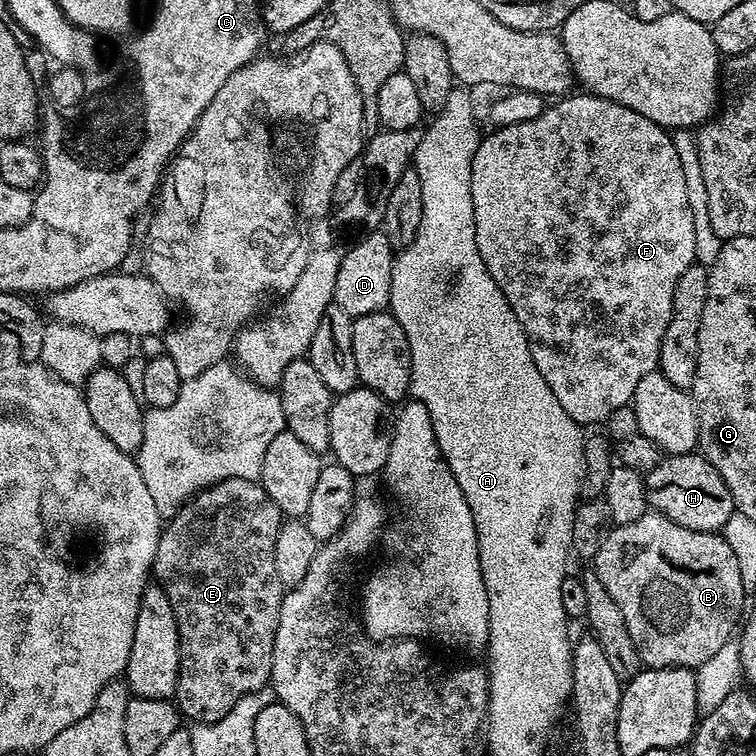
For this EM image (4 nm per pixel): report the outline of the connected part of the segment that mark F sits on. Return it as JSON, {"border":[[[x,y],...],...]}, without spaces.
{"border":[[[568,94],[555,102],[549,103],[538,118],[530,122],[518,122],[514,126],[497,127],[481,139],[474,154],[472,173],[470,174],[470,194],[472,195],[472,213],[478,254],[486,262],[490,278],[502,290],[510,310],[518,318],[522,330],[528,339],[528,349],[534,358],[534,366],[546,378],[546,386],[554,390],[554,398],[562,402],[562,410],[574,418],[581,426],[599,425],[607,420],[618,406],[631,404],[638,382],[646,374],[657,371],[660,363],[660,343],[662,334],[672,317],[674,306],[674,288],[678,278],[696,260],[694,254],[694,214],[690,210],[690,198],[686,198],[686,177],[682,174],[682,158],[674,150],[669,129],[650,122],[638,110],[630,110],[613,100],[591,94]]]}

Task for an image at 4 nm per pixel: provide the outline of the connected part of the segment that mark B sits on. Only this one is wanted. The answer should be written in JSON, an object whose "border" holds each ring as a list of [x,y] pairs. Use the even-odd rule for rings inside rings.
{"border":[[[649,510],[644,513],[642,518],[638,518],[638,522],[618,524],[605,532],[602,546],[598,546],[598,554],[594,557],[594,571],[596,577],[602,582],[606,594],[610,594],[610,598],[614,598],[614,602],[618,602],[618,610],[622,610],[622,618],[626,618],[626,630],[630,630],[630,638],[634,638],[634,646],[638,650],[640,663],[644,668],[690,668],[695,670],[698,666],[702,666],[702,662],[707,662],[718,649],[726,646],[728,640],[733,639],[746,612],[746,607],[744,608],[746,582],[742,578],[738,558],[734,558],[734,550],[730,550],[730,542],[726,542],[720,532],[686,530],[686,526],[678,526],[678,522],[666,518],[661,512]]]}

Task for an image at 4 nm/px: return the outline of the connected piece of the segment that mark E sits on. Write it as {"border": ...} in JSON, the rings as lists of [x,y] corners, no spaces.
{"border":[[[226,478],[222,482],[212,484],[202,492],[196,493],[186,501],[180,509],[161,527],[158,538],[158,550],[154,554],[151,575],[155,583],[168,592],[170,606],[174,606],[174,618],[178,622],[178,638],[180,639],[180,669],[178,670],[178,686],[175,703],[185,717],[188,716],[196,724],[213,724],[226,714],[246,694],[261,691],[272,678],[272,655],[274,654],[274,634],[278,634],[278,618],[284,601],[285,585],[278,578],[278,570],[274,570],[274,542],[278,542],[278,534],[282,523],[282,514],[278,506],[274,506],[274,498],[266,494],[266,490],[255,480],[246,478]]]}

